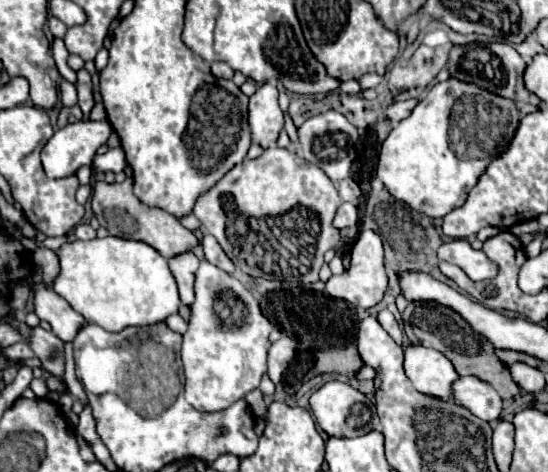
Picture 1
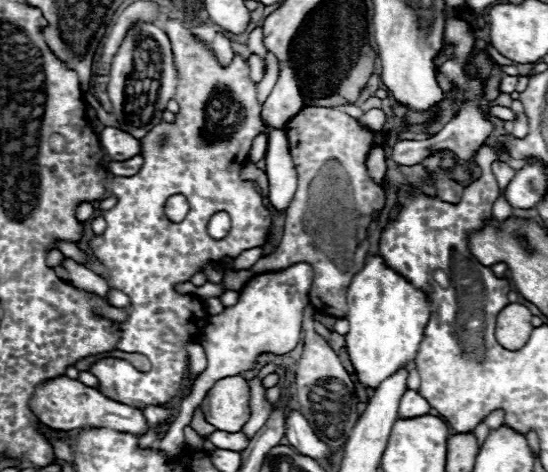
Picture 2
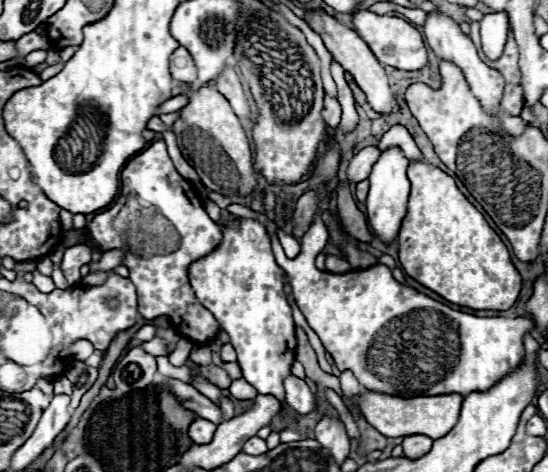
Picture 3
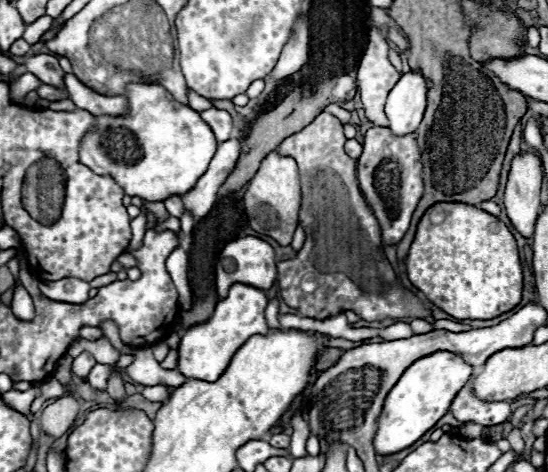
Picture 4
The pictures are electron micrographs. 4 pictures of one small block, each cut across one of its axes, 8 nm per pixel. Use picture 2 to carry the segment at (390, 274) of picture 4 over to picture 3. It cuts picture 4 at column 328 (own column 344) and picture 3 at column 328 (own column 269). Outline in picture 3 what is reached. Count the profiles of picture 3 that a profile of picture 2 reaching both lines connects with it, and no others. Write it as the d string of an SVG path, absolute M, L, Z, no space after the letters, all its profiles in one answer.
M328 254L328 256L326 256L326 270L332 272L332 274L344 274L344 272L350 270L350 264L348 264L346 260L338 258L338 256Z

